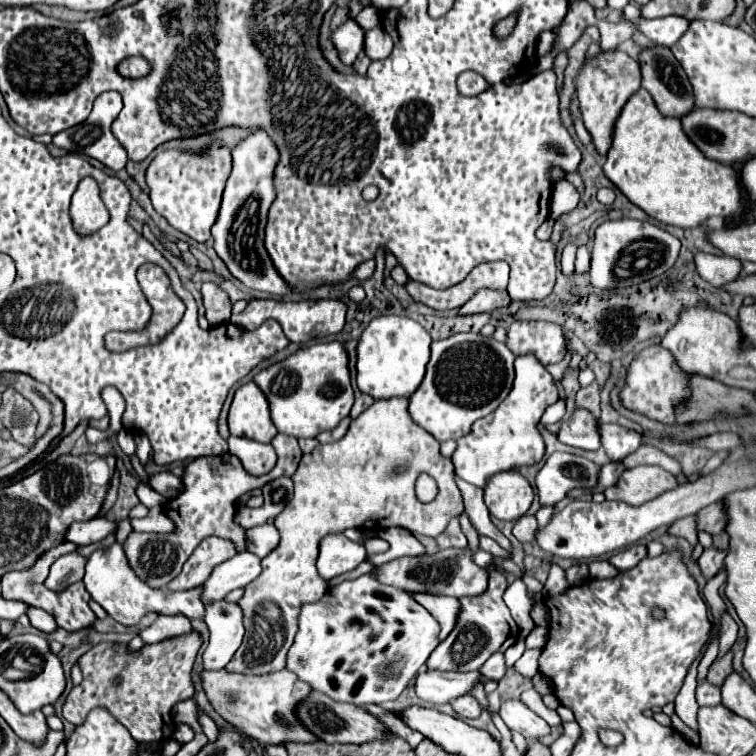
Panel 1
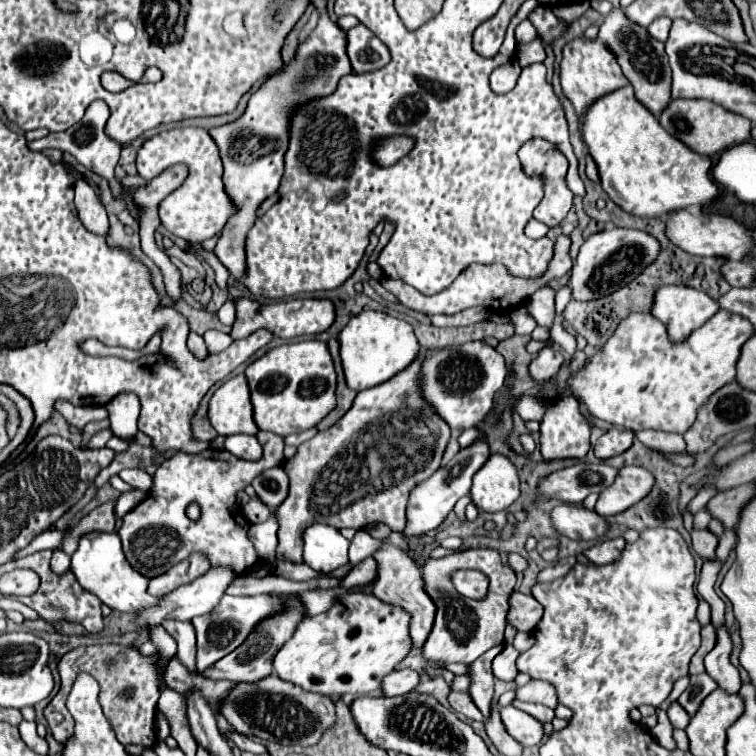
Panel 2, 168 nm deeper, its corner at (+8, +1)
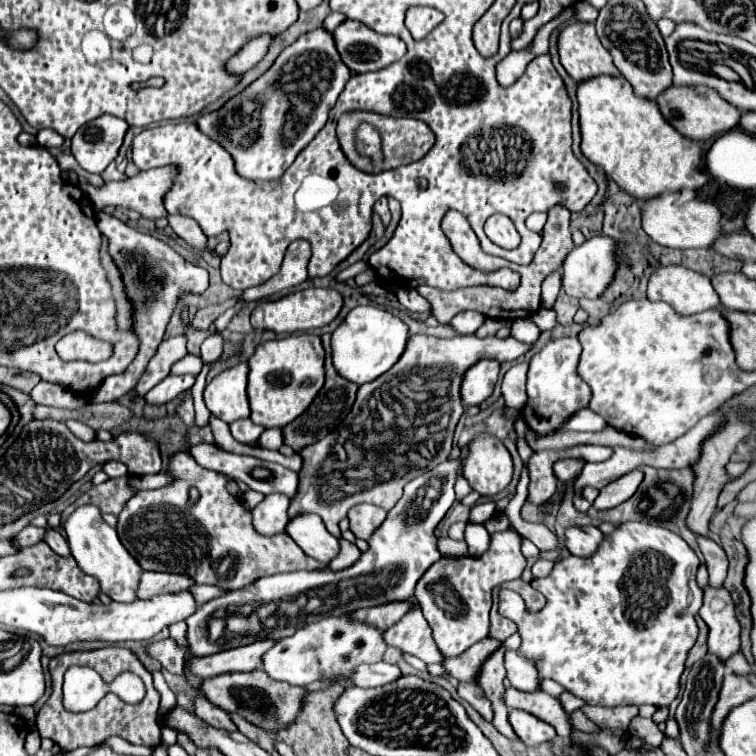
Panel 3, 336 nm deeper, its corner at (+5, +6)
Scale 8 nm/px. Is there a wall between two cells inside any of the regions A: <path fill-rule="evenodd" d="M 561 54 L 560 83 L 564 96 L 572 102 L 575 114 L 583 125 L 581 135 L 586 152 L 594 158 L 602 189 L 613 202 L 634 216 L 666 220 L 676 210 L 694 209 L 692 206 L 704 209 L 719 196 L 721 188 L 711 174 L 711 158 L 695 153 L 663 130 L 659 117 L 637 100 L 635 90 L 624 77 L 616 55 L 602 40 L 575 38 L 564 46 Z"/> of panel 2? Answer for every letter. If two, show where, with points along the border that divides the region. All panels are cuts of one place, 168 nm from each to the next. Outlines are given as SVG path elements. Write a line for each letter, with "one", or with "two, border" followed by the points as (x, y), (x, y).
A: two, border (629, 85), (624, 85), (610, 91), (606, 95), (602, 95), (585, 112), (581, 122)

